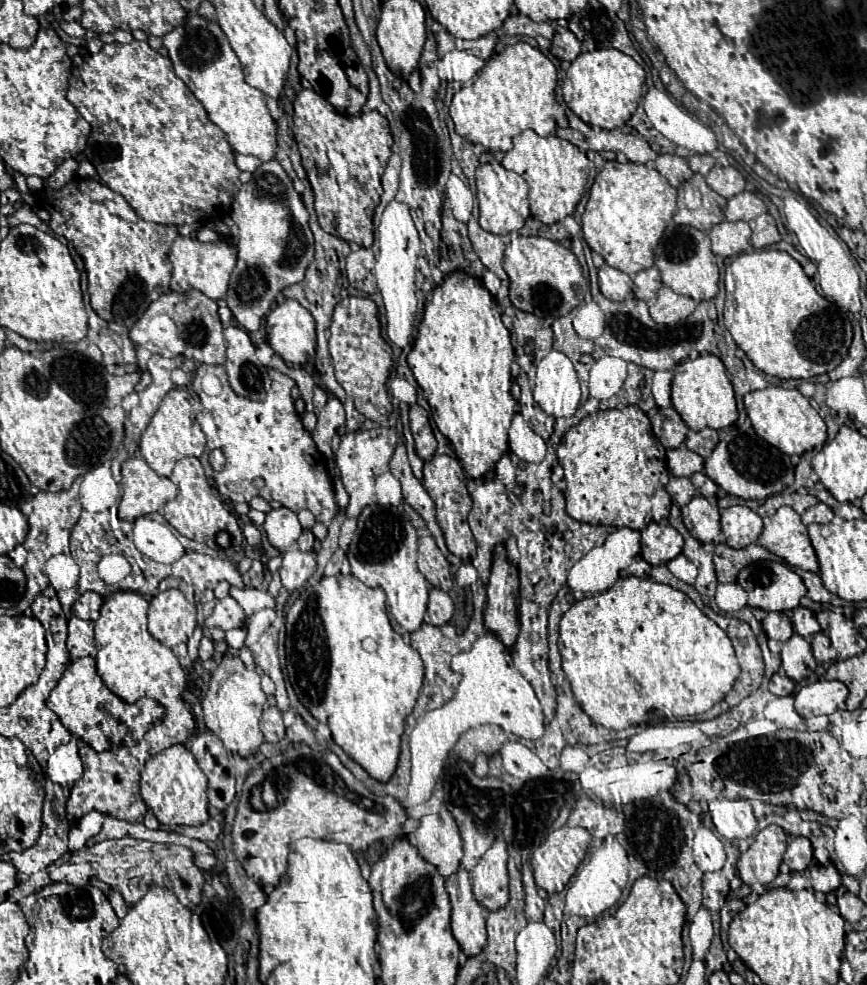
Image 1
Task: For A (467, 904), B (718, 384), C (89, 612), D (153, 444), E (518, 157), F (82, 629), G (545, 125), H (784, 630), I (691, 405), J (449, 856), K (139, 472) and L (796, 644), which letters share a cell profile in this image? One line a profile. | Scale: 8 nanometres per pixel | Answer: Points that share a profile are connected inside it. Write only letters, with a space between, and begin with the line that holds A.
A
B I
C
D
E
F
G
H
J
K
L

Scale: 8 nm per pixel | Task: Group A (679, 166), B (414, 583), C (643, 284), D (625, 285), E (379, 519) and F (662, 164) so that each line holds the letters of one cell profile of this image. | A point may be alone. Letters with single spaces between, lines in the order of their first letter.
A F
B E
C
D

